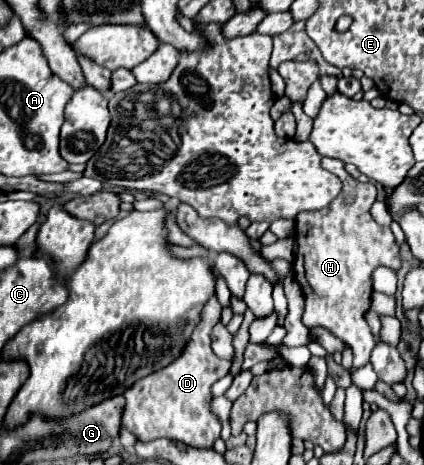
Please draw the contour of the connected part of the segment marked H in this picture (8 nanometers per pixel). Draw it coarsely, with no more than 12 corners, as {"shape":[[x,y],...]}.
{"shape":[[323,158],[343,188],[295,220],[305,326],[369,364],[373,270],[401,268],[369,214],[377,188]]}

